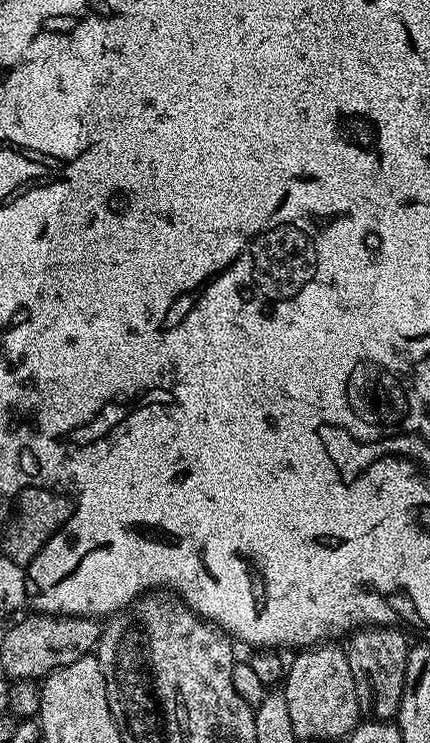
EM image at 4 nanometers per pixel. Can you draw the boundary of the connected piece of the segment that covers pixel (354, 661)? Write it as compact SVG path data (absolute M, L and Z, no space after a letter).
M365 626L357 628L346 640L350 674L354 674L361 713L377 720L392 720L400 711L410 647L403 634L396 626Z

